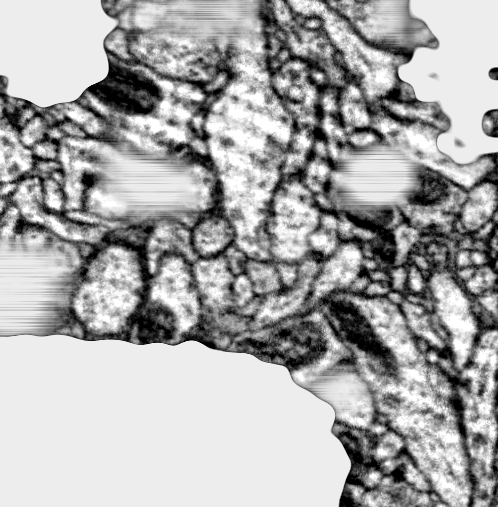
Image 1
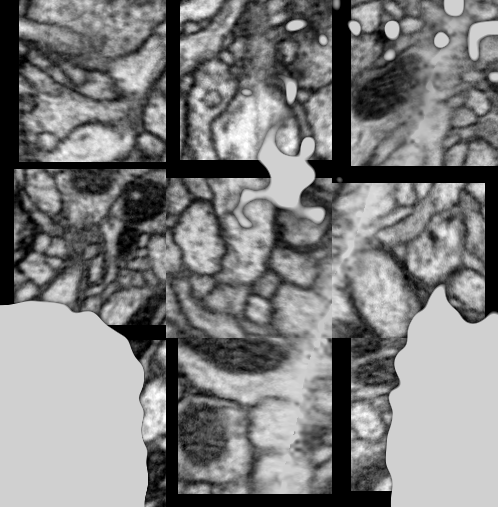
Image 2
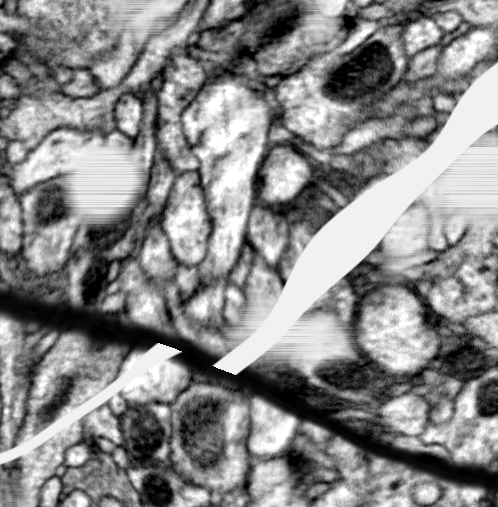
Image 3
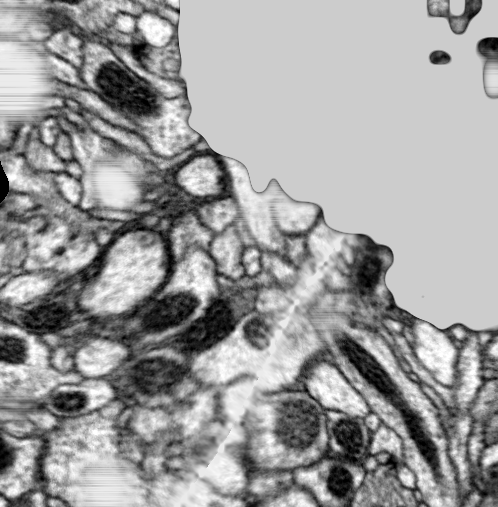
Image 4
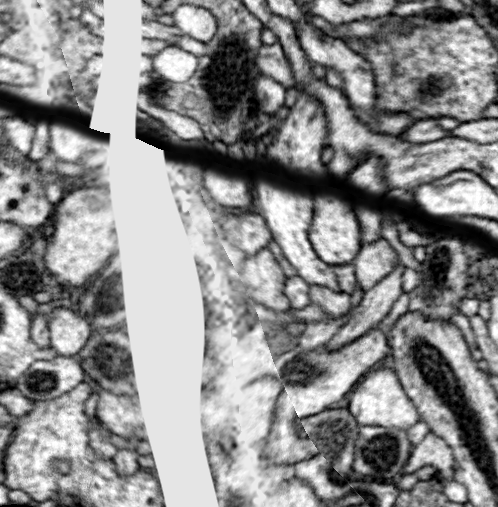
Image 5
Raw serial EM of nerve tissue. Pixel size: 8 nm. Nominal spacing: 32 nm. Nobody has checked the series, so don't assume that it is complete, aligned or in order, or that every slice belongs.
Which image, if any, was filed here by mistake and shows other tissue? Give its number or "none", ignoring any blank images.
none

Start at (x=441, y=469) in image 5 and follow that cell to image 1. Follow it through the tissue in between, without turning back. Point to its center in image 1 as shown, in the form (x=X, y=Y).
(x=387, y=447)

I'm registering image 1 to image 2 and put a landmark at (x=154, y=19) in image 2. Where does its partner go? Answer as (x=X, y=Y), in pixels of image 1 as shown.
(x=352, y=14)

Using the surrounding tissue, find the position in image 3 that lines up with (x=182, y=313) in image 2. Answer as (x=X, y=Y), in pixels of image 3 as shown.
(x=170, y=325)

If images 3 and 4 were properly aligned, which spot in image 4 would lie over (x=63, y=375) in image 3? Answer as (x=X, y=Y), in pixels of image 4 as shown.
(x=414, y=414)

